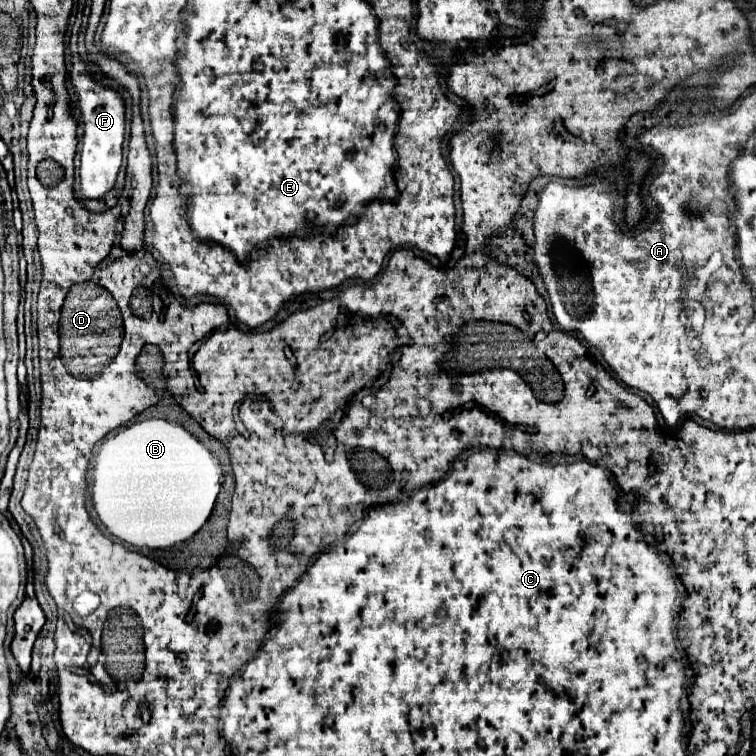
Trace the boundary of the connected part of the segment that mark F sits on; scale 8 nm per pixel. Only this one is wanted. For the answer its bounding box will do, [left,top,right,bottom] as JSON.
[71,61,125,199]

